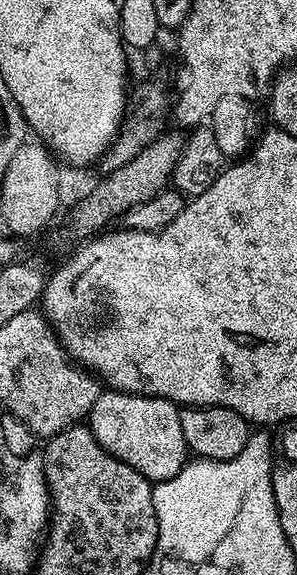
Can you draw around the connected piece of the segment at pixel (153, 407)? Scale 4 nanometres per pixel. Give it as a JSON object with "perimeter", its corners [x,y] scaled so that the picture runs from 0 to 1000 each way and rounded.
{"perimeter":[[[350,678],[323,692],[323,706],[310,706],[296,741],[364,790],[455,814],[488,835],[529,838],[579,831],[633,803],[620,748],[606,748],[606,710],[576,696]]]}

